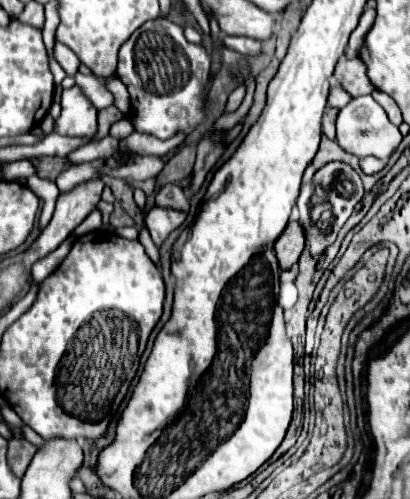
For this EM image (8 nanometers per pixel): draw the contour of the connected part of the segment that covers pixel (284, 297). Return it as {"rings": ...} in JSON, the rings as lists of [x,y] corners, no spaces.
{"rings":[[[289,269],[282,271],[279,276],[280,291],[277,295],[277,303],[284,309],[292,308],[298,299],[298,291],[295,285],[296,273]]]}

